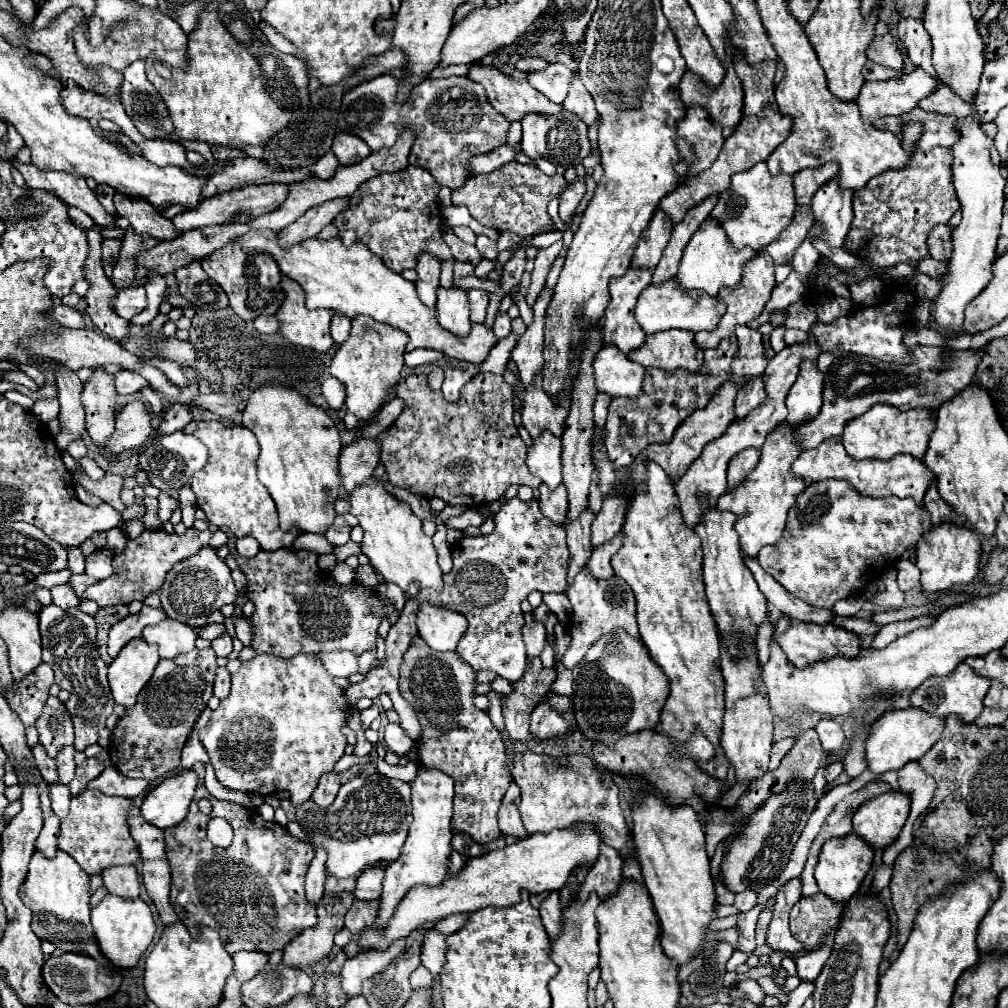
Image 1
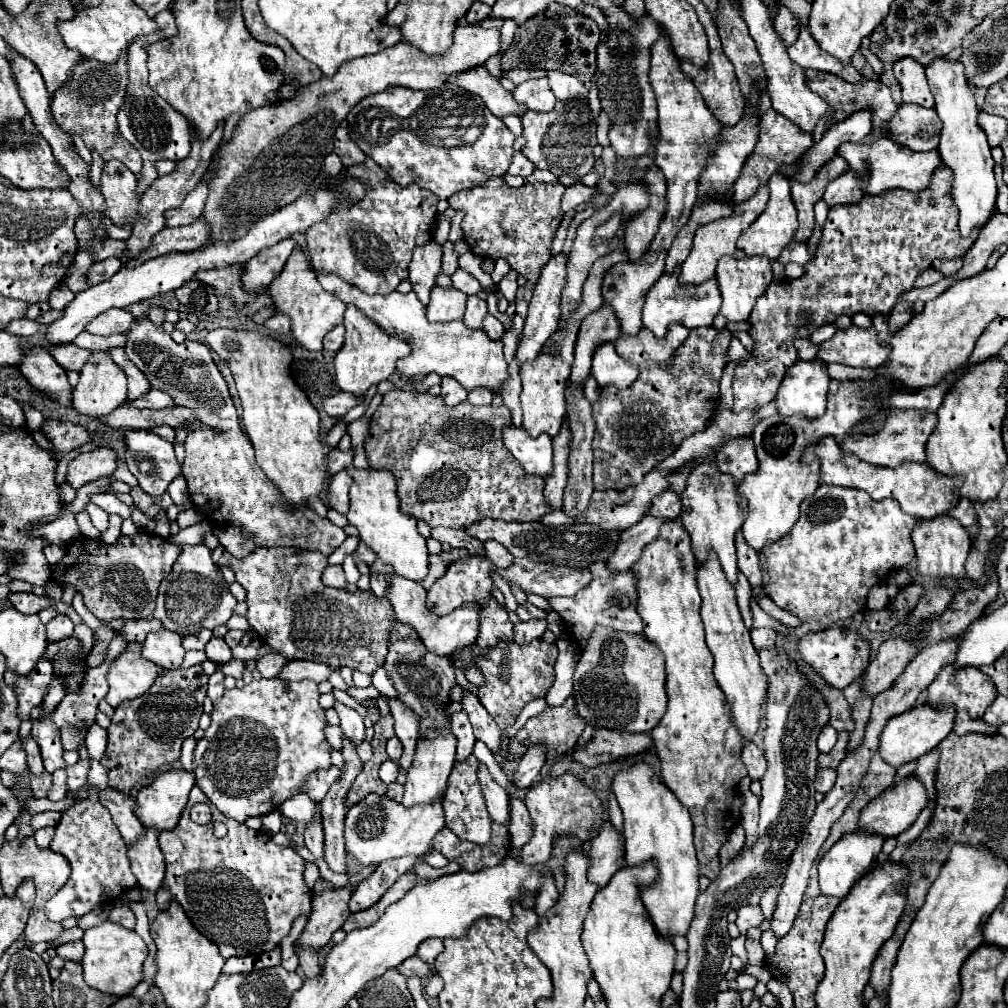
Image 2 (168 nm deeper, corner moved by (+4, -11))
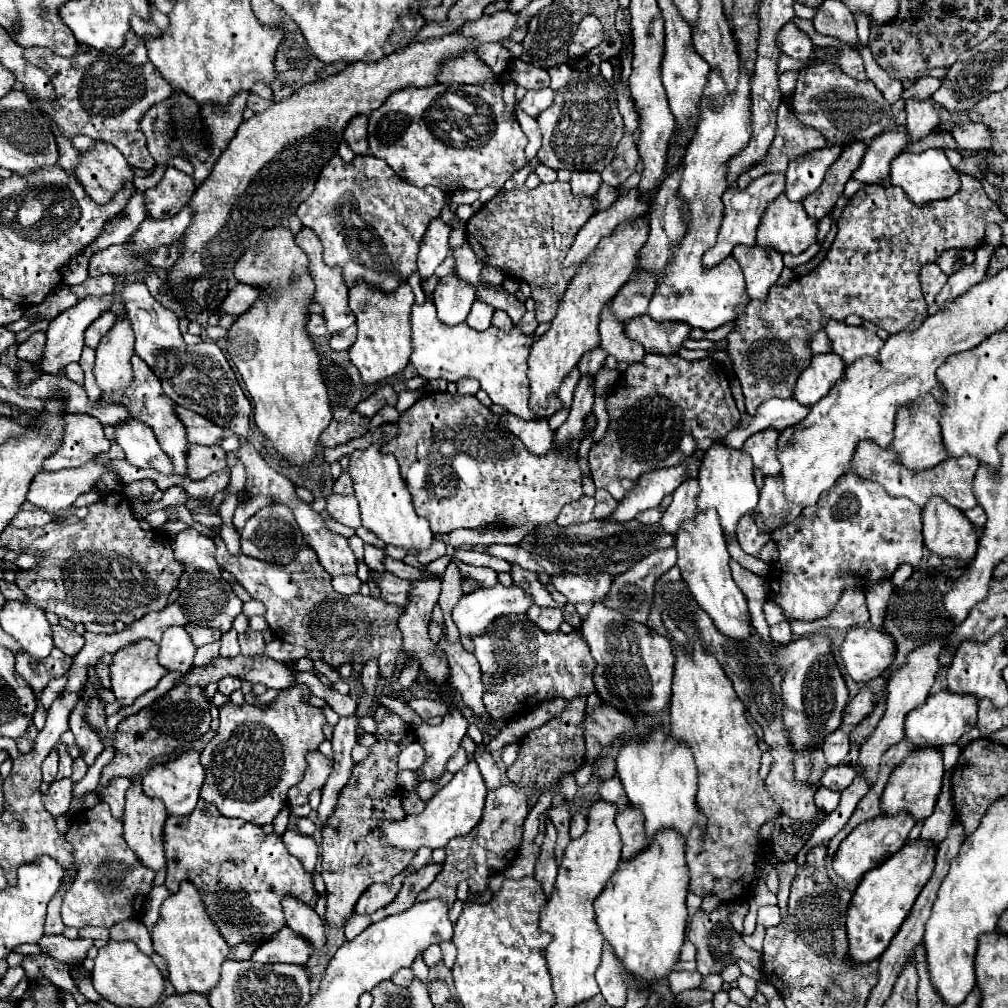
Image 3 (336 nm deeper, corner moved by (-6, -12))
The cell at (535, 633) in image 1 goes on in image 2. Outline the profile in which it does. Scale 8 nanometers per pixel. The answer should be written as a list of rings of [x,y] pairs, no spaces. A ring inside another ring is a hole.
[[[531,619],[531,621],[519,621],[513,625],[513,633],[515,633],[515,641],[519,645],[529,643],[537,637],[541,637],[547,629],[547,621],[545,619]]]

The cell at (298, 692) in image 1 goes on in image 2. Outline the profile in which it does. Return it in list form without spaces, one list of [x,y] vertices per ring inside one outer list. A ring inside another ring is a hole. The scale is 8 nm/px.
[[[259,679],[251,681],[243,689],[225,691],[221,699],[213,703],[211,725],[205,731],[203,739],[197,741],[193,753],[193,773],[195,785],[211,799],[211,803],[225,815],[239,823],[245,823],[247,817],[261,817],[273,809],[279,809],[285,799],[299,793],[299,787],[305,785],[309,773],[317,769],[327,769],[329,761],[329,743],[323,735],[325,711],[319,707],[319,689],[317,683],[293,681],[281,683],[279,679]]]

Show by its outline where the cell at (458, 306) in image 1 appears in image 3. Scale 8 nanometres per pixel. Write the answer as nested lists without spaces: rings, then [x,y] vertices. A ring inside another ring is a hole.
[[[455,274],[441,278],[433,292],[433,302],[437,306],[437,316],[447,326],[457,326],[465,322],[469,310],[475,302],[475,288]]]

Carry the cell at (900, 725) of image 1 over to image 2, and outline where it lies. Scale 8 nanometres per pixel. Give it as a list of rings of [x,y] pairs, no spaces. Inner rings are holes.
[[[925,703],[925,705],[905,711],[901,715],[895,715],[893,719],[889,719],[889,723],[885,725],[885,729],[881,733],[881,739],[879,739],[881,757],[895,767],[901,767],[903,763],[909,763],[909,761],[929,753],[951,733],[953,723],[955,723],[955,713],[957,711],[953,707],[931,707]]]

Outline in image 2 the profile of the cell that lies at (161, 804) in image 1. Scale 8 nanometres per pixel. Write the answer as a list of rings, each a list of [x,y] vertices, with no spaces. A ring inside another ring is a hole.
[[[163,771],[151,785],[139,789],[135,797],[135,815],[145,827],[157,827],[159,831],[173,829],[187,805],[193,785],[193,771]]]

